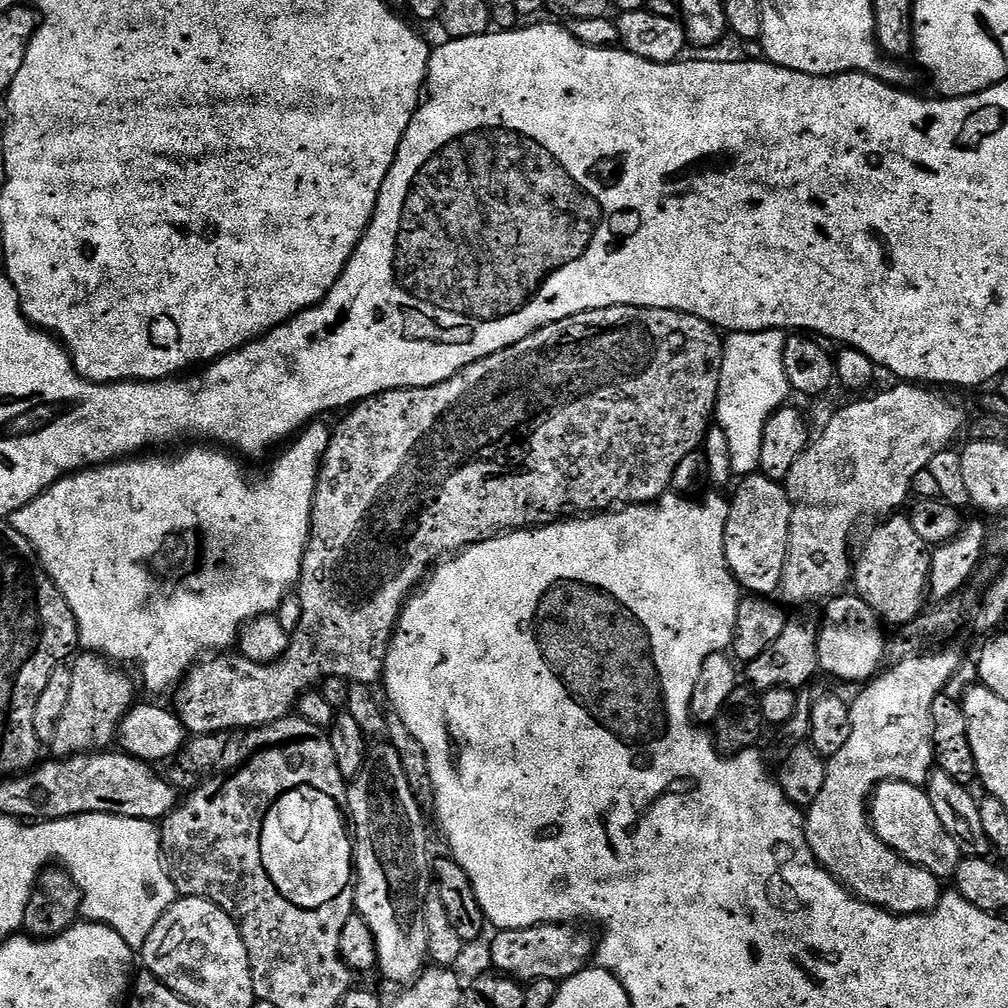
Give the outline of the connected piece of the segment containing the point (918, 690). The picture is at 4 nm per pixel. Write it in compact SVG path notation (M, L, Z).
M956 652L926 655L909 655L900 660L901 664L881 671L871 683L861 687L864 689L850 704L850 738L846 746L827 761L828 777L822 794L808 805L804 821L808 845L820 867L847 886L853 896L897 916L931 912L942 895L941 877L899 856L872 831L870 819L870 797L878 785L897 780L924 786L933 771L936 758L932 744L934 698L947 689L944 687L959 670L960 656Z

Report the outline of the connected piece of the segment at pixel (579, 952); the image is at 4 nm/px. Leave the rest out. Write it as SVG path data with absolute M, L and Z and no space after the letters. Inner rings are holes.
M575 923L539 924L533 928L500 930L492 940L492 964L497 973L519 982L555 980L563 982L589 967L597 941Z

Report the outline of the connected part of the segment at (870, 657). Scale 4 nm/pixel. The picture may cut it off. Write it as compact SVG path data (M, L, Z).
M837 594L831 599L827 601L826 607L828 609L825 610L824 616L822 615L822 623L820 626L820 638L818 640L818 656L820 658L820 667L826 673L829 672L832 676L837 676L840 680L864 680L860 682L868 682L873 679L885 667L884 664L884 651L889 651L890 644L889 641L884 641L884 631L886 631L885 625L882 623L879 616L877 616L876 612L872 607L870 607L861 596L855 594L849 594L849 596L844 596L845 594Z

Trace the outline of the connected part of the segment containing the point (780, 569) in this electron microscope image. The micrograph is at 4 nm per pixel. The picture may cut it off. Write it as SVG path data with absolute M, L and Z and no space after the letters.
M763 474L745 476L735 485L736 493L730 496L728 521L726 522L726 562L736 583L745 593L772 598L780 591L782 574L786 570L786 558L790 546L790 514L792 503L783 483Z

